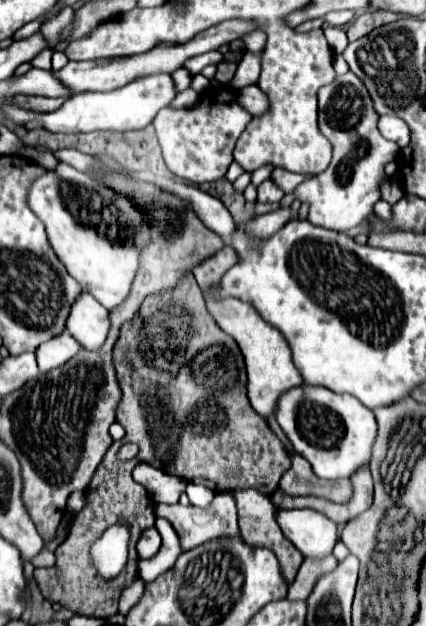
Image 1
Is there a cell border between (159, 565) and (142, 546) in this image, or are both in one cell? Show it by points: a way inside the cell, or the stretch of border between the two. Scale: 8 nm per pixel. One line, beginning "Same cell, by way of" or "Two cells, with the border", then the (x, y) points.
Two cells, with the border (153, 558), (153, 556), (155, 556), (155, 554), (159, 552), (162, 546), (161, 535), (159, 534), (159, 531), (154, 527)

